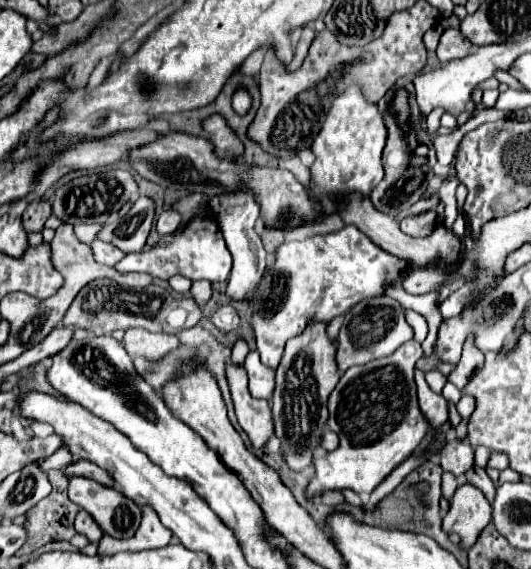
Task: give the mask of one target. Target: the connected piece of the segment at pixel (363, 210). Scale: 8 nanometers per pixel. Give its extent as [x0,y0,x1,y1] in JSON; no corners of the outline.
[339,200,461,268]

